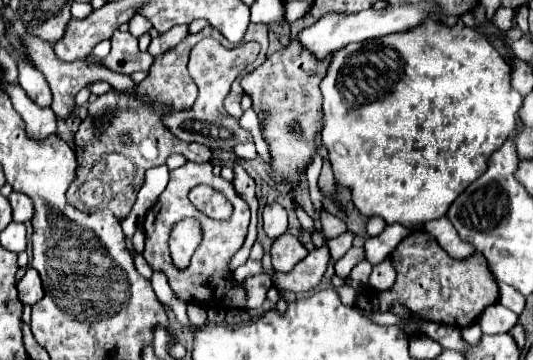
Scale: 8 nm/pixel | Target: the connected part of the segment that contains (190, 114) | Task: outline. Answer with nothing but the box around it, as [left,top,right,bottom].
[162,39,260,149]

